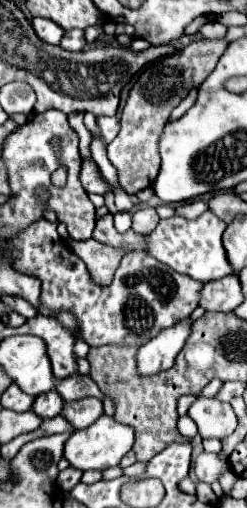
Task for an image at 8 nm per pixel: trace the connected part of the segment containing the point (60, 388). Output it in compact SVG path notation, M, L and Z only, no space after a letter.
M74 373L62 381L58 381L56 391L62 395L64 401L76 401L82 397L98 397L104 399L104 393L98 389L98 385L92 381L90 375Z

